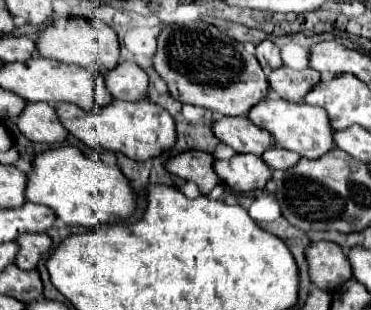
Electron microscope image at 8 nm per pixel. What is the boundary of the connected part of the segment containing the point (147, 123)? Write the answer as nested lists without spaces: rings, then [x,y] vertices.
[[[143,99],[139,103],[131,101],[113,101],[111,105],[97,107],[95,111],[83,111],[71,103],[59,103],[57,115],[65,129],[75,135],[79,141],[87,143],[91,149],[103,147],[107,151],[123,153],[135,161],[147,161],[159,157],[175,147],[177,129],[173,117],[159,105]]]

